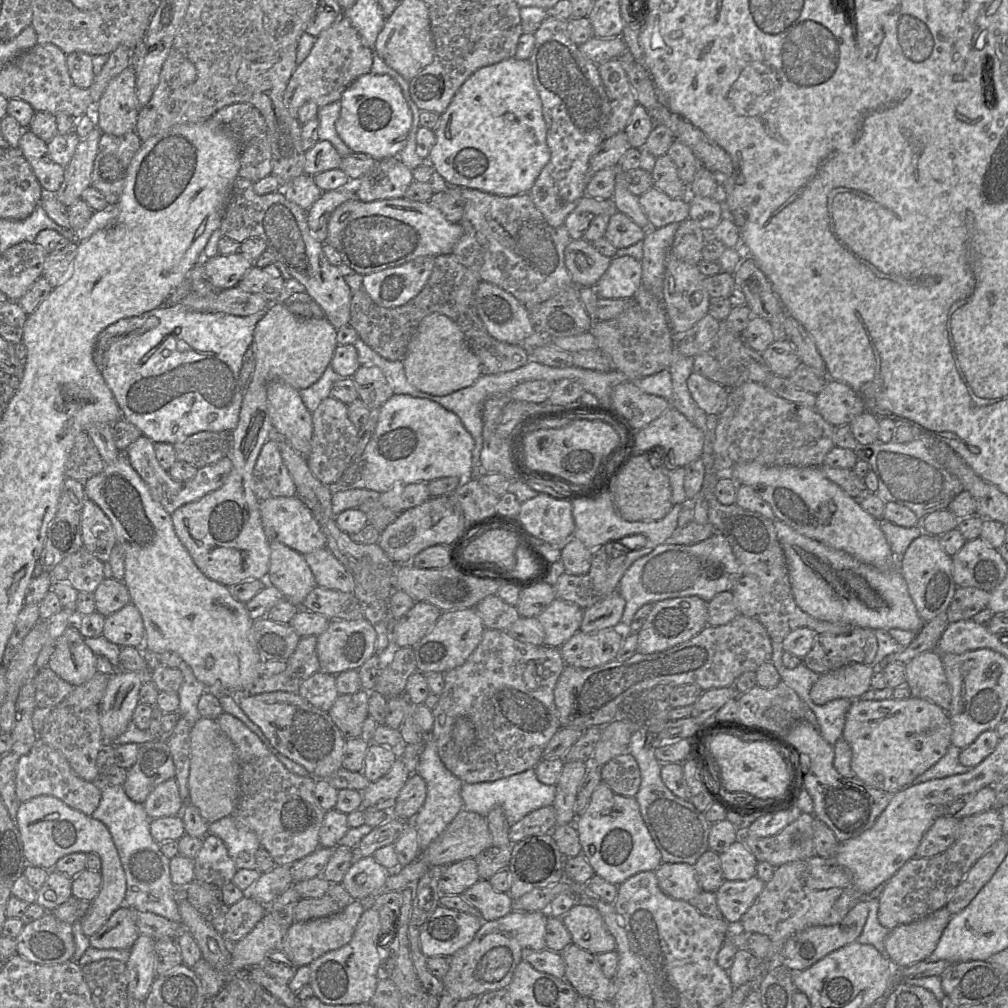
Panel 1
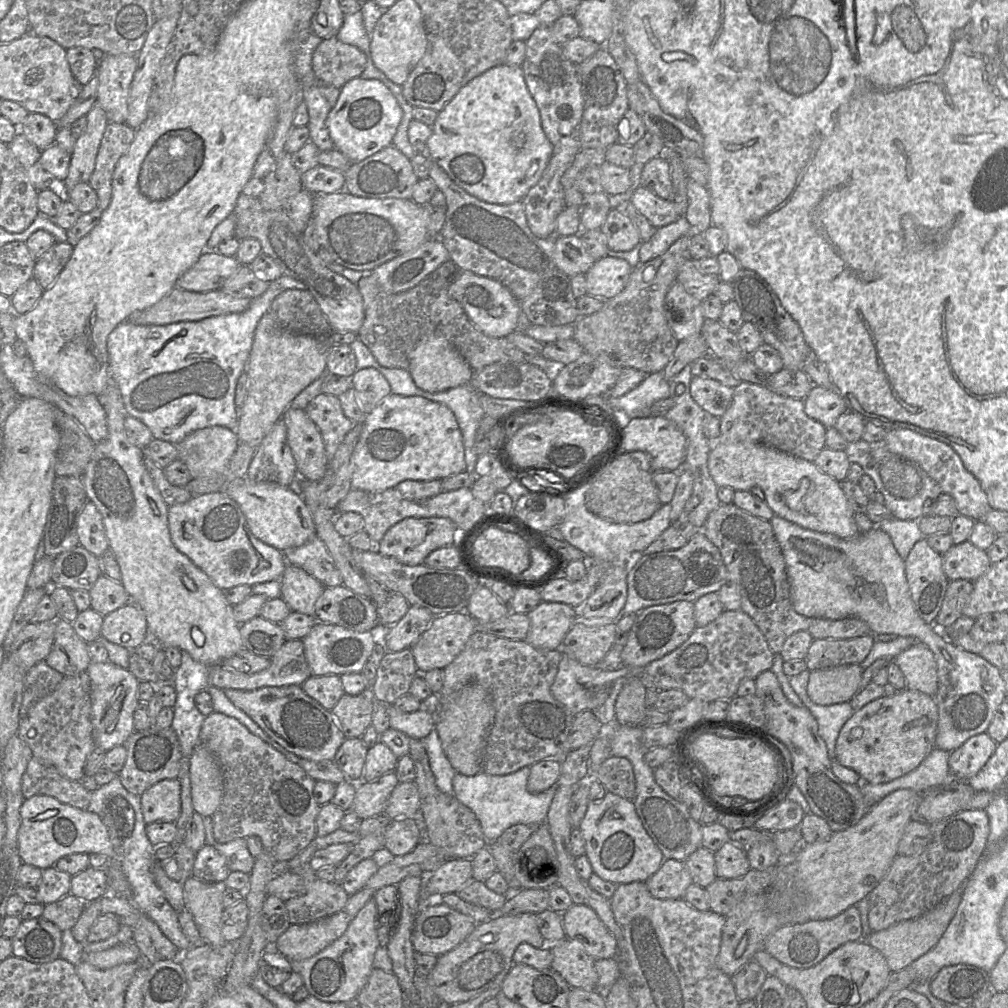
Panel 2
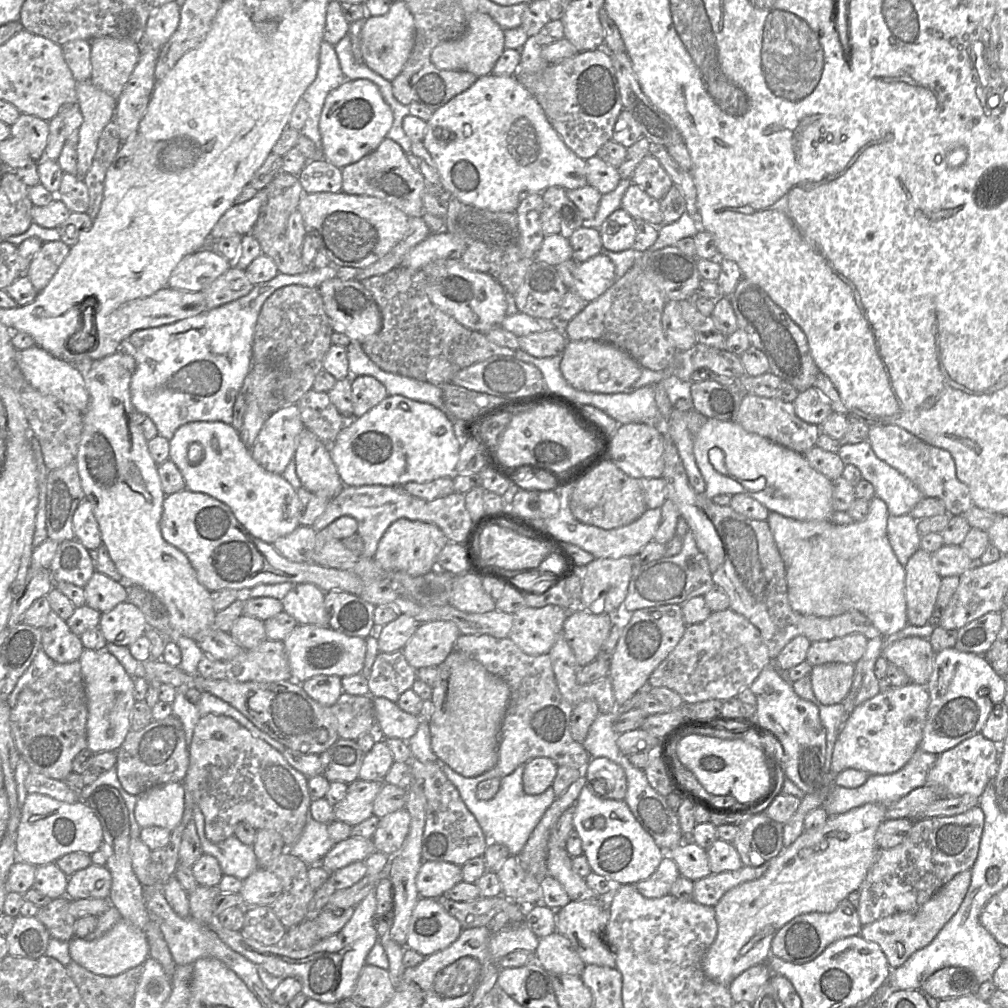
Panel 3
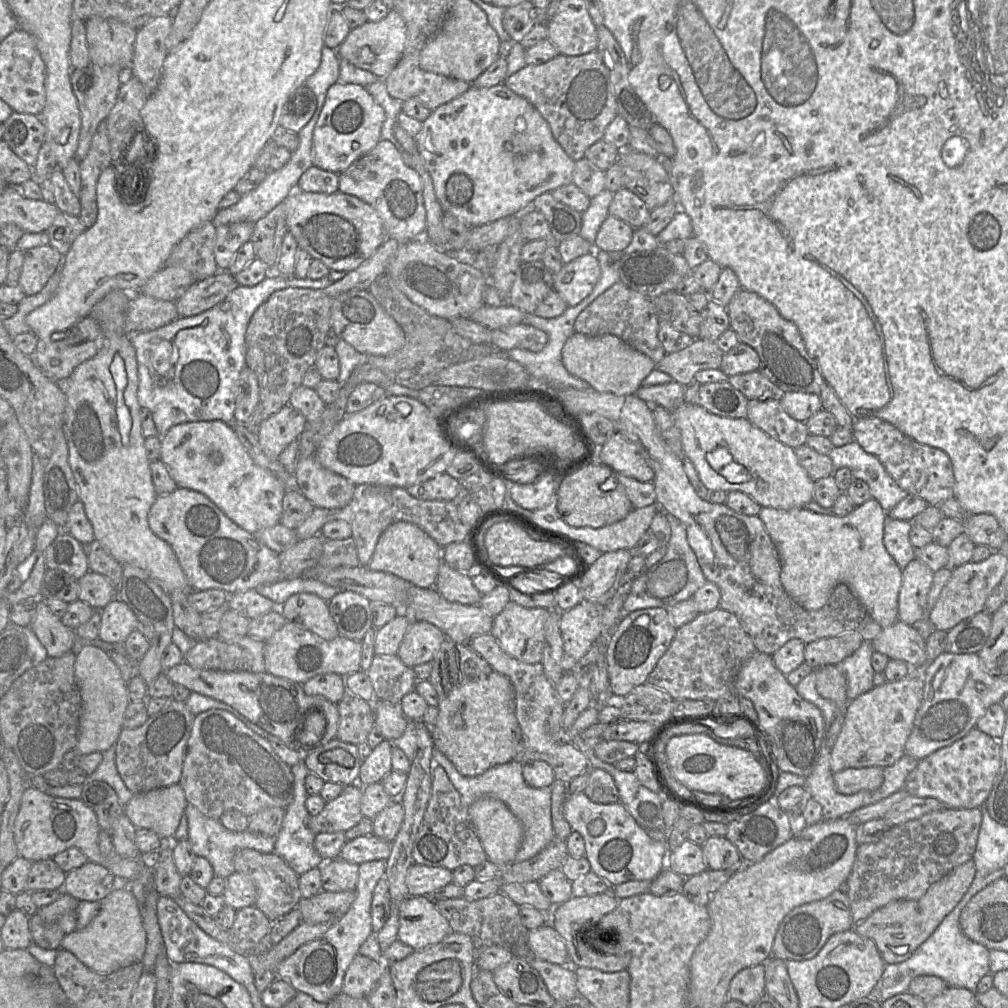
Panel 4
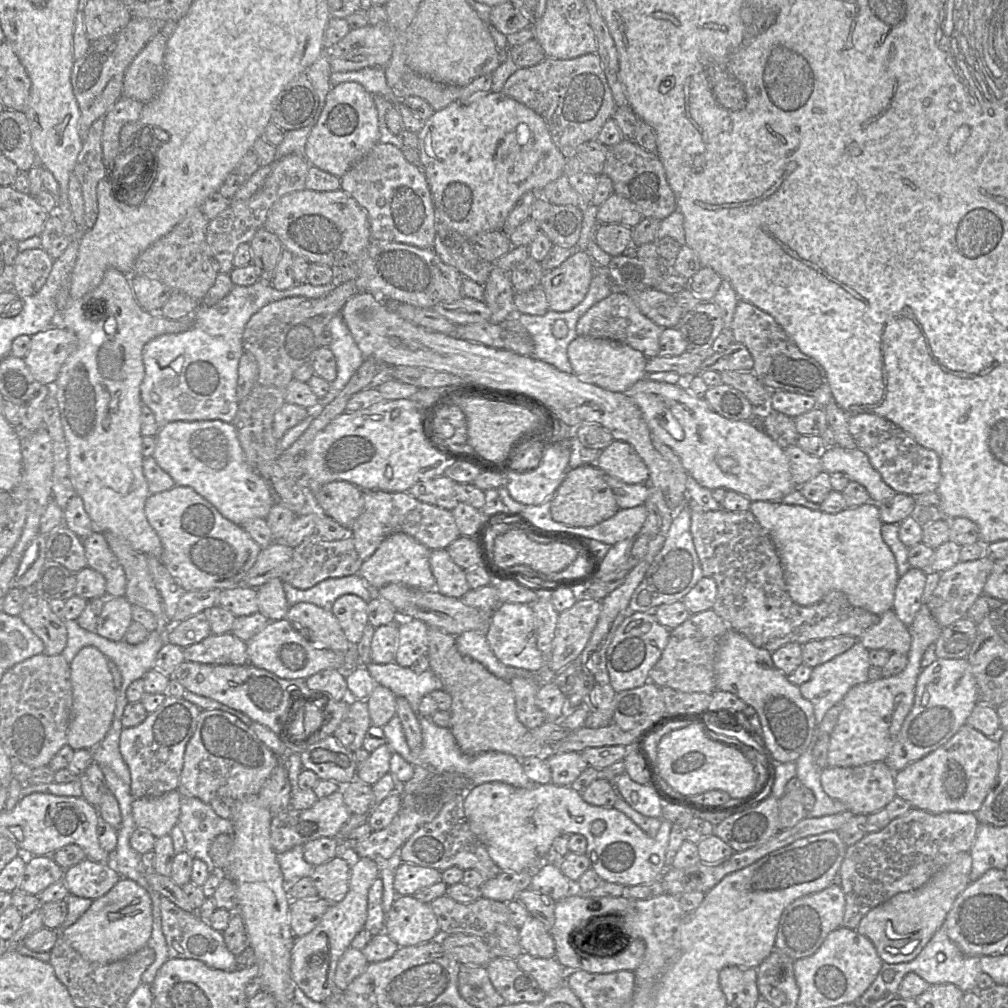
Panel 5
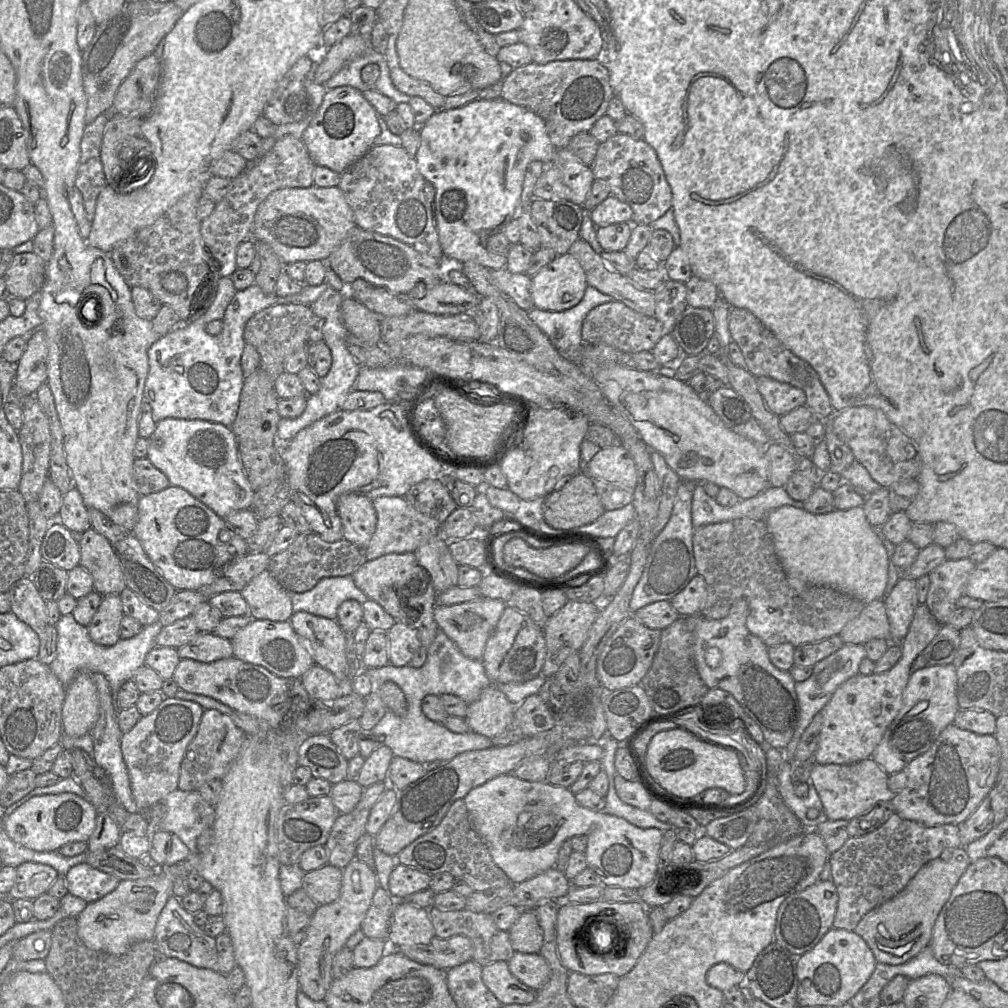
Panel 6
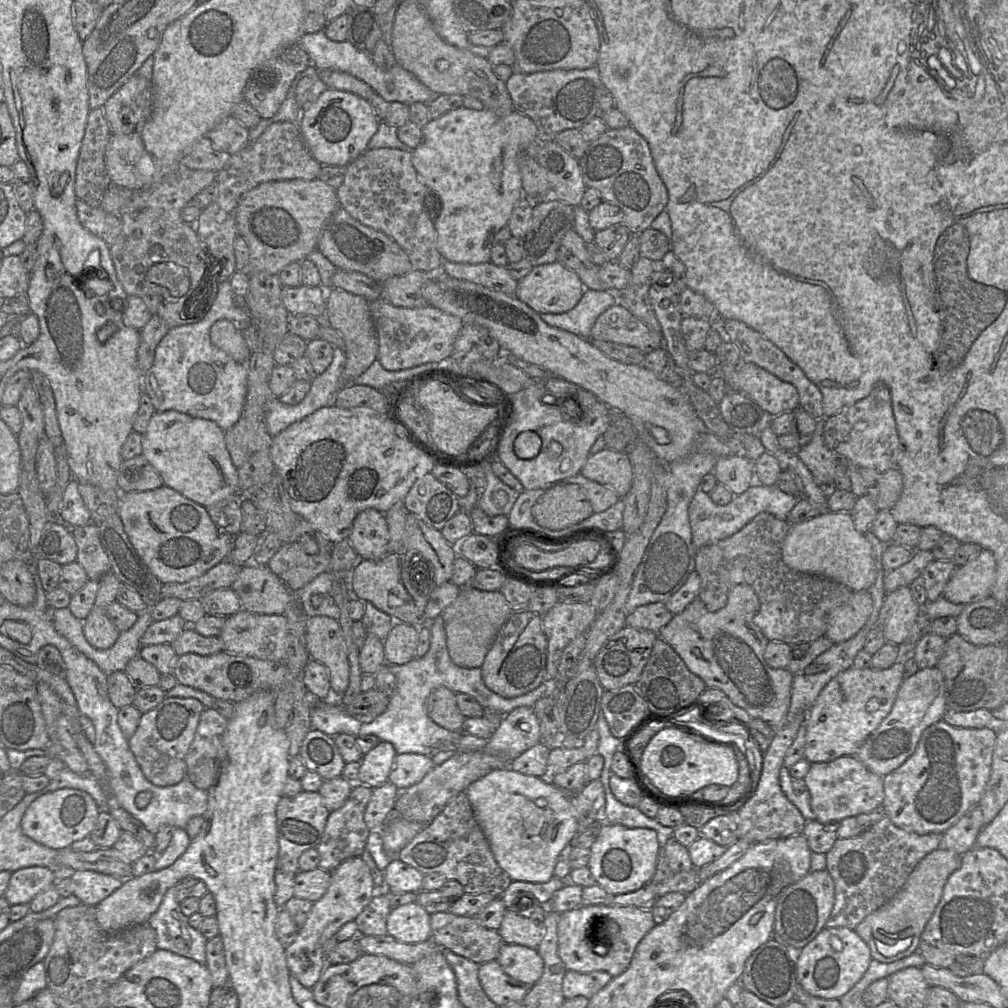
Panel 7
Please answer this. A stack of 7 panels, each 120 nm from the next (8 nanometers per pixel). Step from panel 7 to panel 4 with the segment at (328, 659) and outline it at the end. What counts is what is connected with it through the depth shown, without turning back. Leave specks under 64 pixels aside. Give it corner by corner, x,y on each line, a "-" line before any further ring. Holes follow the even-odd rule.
313,593
291,595
280,610
287,622
297,623
322,639
332,640
339,635
328,602

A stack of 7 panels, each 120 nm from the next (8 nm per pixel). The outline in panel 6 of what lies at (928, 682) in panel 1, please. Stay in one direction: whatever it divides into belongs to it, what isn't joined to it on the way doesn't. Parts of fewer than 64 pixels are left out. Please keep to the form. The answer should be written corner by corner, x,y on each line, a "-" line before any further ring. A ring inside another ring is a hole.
884,600
865,604
860,614
839,634
844,644
865,644
872,639
891,640
890,625

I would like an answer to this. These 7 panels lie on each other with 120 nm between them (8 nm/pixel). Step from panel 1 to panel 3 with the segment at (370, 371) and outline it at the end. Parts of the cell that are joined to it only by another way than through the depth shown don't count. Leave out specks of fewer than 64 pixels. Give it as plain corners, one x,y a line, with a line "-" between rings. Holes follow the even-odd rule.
368,375
355,377
352,380
351,390
354,418
364,415
388,395
385,386

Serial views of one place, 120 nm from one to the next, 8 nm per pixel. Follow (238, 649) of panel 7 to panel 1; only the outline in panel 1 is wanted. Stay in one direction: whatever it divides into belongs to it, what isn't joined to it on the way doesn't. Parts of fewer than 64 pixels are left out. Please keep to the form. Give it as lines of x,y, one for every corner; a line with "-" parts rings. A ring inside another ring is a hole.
365,618
331,620
327,629
317,636
316,653
320,669
332,675
350,669
358,670
376,652
377,634

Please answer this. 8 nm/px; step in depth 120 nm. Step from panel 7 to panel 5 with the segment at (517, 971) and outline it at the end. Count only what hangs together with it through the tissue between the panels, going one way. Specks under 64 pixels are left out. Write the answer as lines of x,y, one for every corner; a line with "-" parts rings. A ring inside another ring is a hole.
523,952
515,961
532,975
545,994
566,984
567,971
556,958
539,958

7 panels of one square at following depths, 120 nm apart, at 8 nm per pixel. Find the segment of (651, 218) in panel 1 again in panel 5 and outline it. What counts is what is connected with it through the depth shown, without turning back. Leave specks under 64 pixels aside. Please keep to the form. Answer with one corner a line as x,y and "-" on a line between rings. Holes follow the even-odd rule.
613,192
598,207
596,219
599,224
618,223
635,227
643,216
633,202

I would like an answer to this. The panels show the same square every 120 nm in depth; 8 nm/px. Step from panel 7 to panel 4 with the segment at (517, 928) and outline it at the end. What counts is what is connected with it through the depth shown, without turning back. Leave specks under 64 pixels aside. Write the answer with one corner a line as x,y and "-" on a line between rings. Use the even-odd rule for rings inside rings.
549,922
528,932
527,949
534,958
553,964
569,965
566,943

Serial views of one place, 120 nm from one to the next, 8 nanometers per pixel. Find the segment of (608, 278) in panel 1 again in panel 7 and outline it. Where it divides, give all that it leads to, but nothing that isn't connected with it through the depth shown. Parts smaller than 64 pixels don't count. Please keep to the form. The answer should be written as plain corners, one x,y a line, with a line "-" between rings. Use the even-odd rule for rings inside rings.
555,261
553,263
533,267
528,275
518,281
515,296
538,314
561,314
573,309
586,290
588,290
588,287
582,283
581,279
574,271
565,267
559,261

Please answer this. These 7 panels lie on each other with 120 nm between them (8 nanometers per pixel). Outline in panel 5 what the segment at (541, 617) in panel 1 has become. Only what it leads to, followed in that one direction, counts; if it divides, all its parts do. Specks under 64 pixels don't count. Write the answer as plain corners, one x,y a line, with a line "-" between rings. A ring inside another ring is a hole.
504,602
492,612
486,638
497,659
506,666
521,668
530,673
544,669
544,656
537,647
537,631
532,606

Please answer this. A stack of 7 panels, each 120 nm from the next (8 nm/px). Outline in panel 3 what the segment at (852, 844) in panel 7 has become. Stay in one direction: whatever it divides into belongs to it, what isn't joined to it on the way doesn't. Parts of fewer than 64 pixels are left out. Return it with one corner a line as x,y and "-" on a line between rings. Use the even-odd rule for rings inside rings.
978,805
958,815
914,821
910,832
899,845
879,850
874,864
859,887
857,913
861,924
864,926
896,913
914,912
956,874
971,869
978,855
983,827
984,813

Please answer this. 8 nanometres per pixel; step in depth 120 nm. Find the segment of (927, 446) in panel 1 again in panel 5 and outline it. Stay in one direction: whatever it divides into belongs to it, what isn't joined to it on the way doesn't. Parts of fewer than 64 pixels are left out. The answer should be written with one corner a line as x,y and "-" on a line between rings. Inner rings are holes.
828,447
821,460
825,472
830,475
842,472
850,481
864,486
870,496
870,502
881,504
897,493
884,482
880,473
871,465
868,456
858,447

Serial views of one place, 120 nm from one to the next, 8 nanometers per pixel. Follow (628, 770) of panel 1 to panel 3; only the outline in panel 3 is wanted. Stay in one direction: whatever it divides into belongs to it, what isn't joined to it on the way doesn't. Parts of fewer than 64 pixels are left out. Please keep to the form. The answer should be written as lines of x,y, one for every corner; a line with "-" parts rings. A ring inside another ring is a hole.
591,758
584,769
589,789
599,798
624,800
627,792
625,771
615,762
604,758

